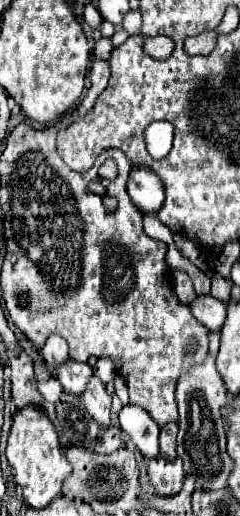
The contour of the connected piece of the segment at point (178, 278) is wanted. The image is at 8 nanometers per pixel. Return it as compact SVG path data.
M172 271L174 273L174 289L182 303L192 303L196 299L196 291L192 287L192 279L184 271Z

